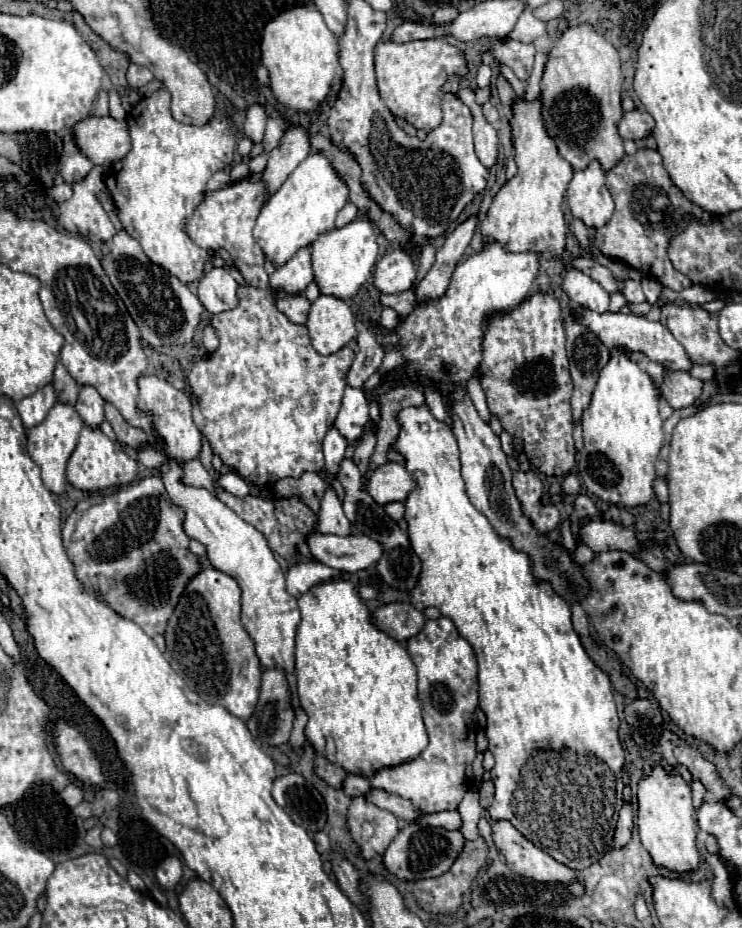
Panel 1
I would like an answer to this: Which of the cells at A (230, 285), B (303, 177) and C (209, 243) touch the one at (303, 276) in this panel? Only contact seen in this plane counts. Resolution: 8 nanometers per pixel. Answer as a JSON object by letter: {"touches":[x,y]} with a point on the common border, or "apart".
{"A":"apart","B":{"touches":[294,254]},"C":{"touches":[269,282]}}

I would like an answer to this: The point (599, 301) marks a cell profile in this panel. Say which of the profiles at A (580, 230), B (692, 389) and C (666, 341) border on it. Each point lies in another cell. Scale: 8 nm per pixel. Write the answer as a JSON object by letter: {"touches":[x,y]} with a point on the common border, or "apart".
{"A":"apart","B":"apart","C":{"touches":[593,310]}}

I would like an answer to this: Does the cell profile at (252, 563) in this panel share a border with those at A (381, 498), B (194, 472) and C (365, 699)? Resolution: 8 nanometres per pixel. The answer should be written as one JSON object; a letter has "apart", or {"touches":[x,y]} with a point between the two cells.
{"A":"apart","B":{"touches":[194,486]},"C":{"touches":[295,675]}}

